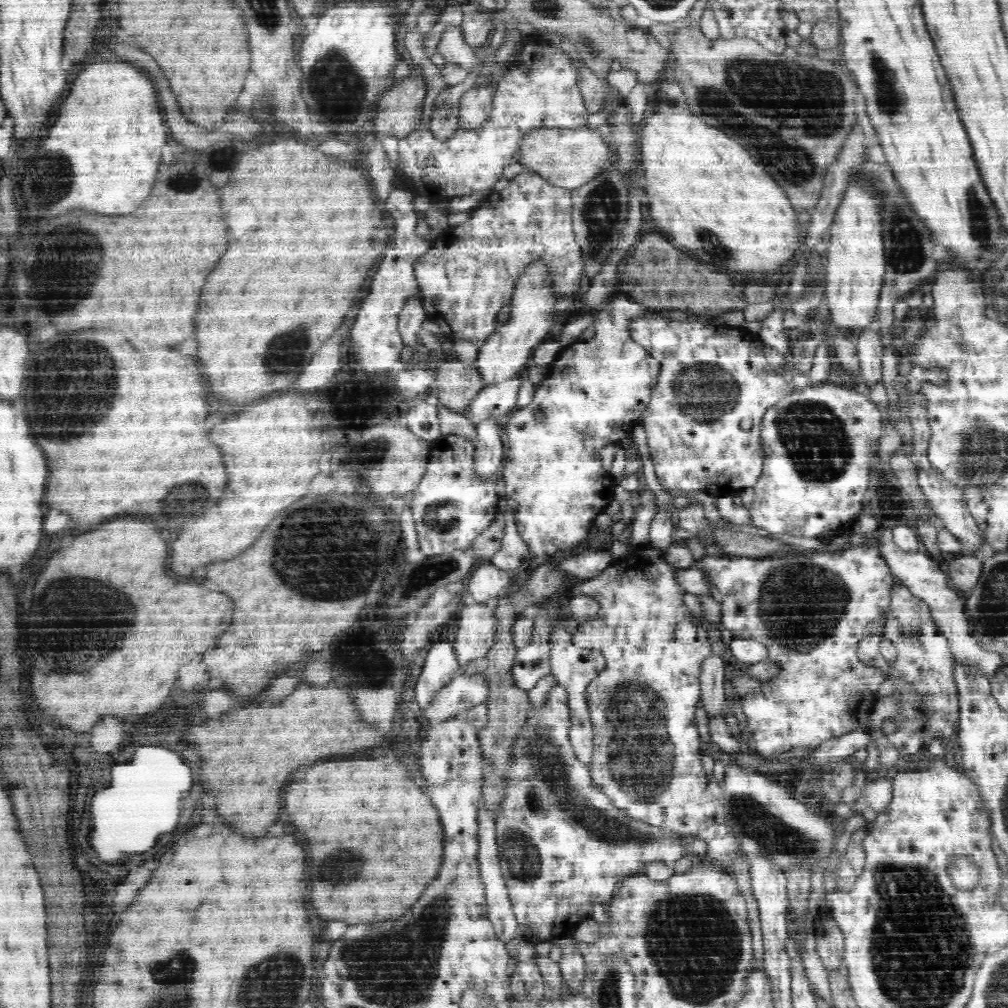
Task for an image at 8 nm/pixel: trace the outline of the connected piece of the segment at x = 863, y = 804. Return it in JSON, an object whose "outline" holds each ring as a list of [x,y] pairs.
{"outline":[[[881,777],[868,782],[862,797],[854,804],[857,813],[861,813],[867,806],[881,814],[888,814],[894,797],[894,779]]]}

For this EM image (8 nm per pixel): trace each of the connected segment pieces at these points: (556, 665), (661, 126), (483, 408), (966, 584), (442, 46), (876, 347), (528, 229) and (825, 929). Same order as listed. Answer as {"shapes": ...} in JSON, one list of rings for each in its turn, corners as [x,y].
{"shapes":[[[[566,620],[560,622],[558,628],[552,633],[551,641],[551,677],[566,693],[566,702],[569,712],[569,739],[575,746],[576,755],[580,761],[588,763],[594,754],[594,729],[589,715],[586,696],[588,683],[604,668],[606,660],[602,654],[592,653],[588,649],[576,647],[566,629]]],[[[670,103],[661,107],[664,110],[656,110],[643,121],[640,146],[642,168],[648,178],[645,191],[652,196],[649,208],[654,220],[658,220],[664,230],[674,230],[676,234],[670,234],[674,244],[694,252],[694,258],[712,266],[713,271],[726,276],[754,272],[774,276],[782,272],[796,258],[796,250],[804,238],[798,212],[786,190],[752,158],[752,154],[748,154],[746,148],[724,132],[706,126],[686,109],[676,109]]],[[[524,373],[514,376],[512,380],[506,380],[498,386],[488,386],[482,389],[482,394],[476,396],[472,403],[472,414],[478,416],[504,416],[508,412],[518,410],[518,398],[524,384]]],[[[959,554],[959,557],[948,564],[949,581],[952,581],[957,591],[972,592],[981,580],[984,564],[984,559],[981,557]]],[[[449,24],[443,28],[441,42],[437,47],[439,53],[446,59],[446,63],[464,66],[469,72],[474,69],[481,55],[473,50],[466,42],[462,25]]],[[[869,329],[866,333],[860,334],[854,343],[861,366],[859,379],[868,390],[874,391],[883,381],[882,345],[878,333]]],[[[525,170],[509,180],[506,188],[488,196],[482,205],[473,210],[472,218],[448,227],[436,235],[430,248],[413,263],[425,318],[436,323],[452,342],[470,342],[480,348],[499,329],[498,314],[504,306],[512,305],[519,288],[520,278],[536,262],[544,264],[547,286],[557,299],[576,300],[582,288],[582,276],[587,272],[586,258],[576,241],[572,210],[575,197],[571,190],[555,187],[536,170]]],[[[828,906],[814,914],[812,928],[814,928],[815,953],[822,966],[828,972],[838,972],[844,964],[844,933],[838,919]]]]}

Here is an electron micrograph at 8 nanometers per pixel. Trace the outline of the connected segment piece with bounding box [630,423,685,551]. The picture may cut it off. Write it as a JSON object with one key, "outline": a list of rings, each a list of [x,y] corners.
{"outline":[[[640,423],[632,427],[630,436],[635,438],[634,442],[637,445],[637,449],[642,454],[641,470],[644,471],[640,473],[642,483],[647,485],[649,492],[654,493],[658,504],[657,514],[652,522],[649,533],[649,543],[666,551],[672,541],[671,535],[678,527],[678,514],[680,512],[678,507],[676,507],[676,500],[680,498],[680,495],[685,495],[685,492],[665,490],[658,484],[654,465],[652,460],[650,460],[649,448],[646,446],[646,432],[644,432],[644,427]]]}

